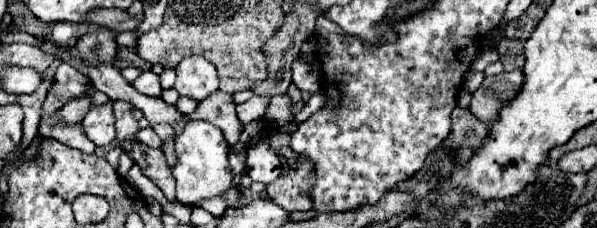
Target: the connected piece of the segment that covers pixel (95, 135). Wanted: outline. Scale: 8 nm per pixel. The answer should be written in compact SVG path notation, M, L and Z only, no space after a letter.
M100 105L94 107L84 119L82 119L82 127L88 135L90 141L94 141L98 147L102 145L110 145L114 141L114 113L112 113L112 105Z

